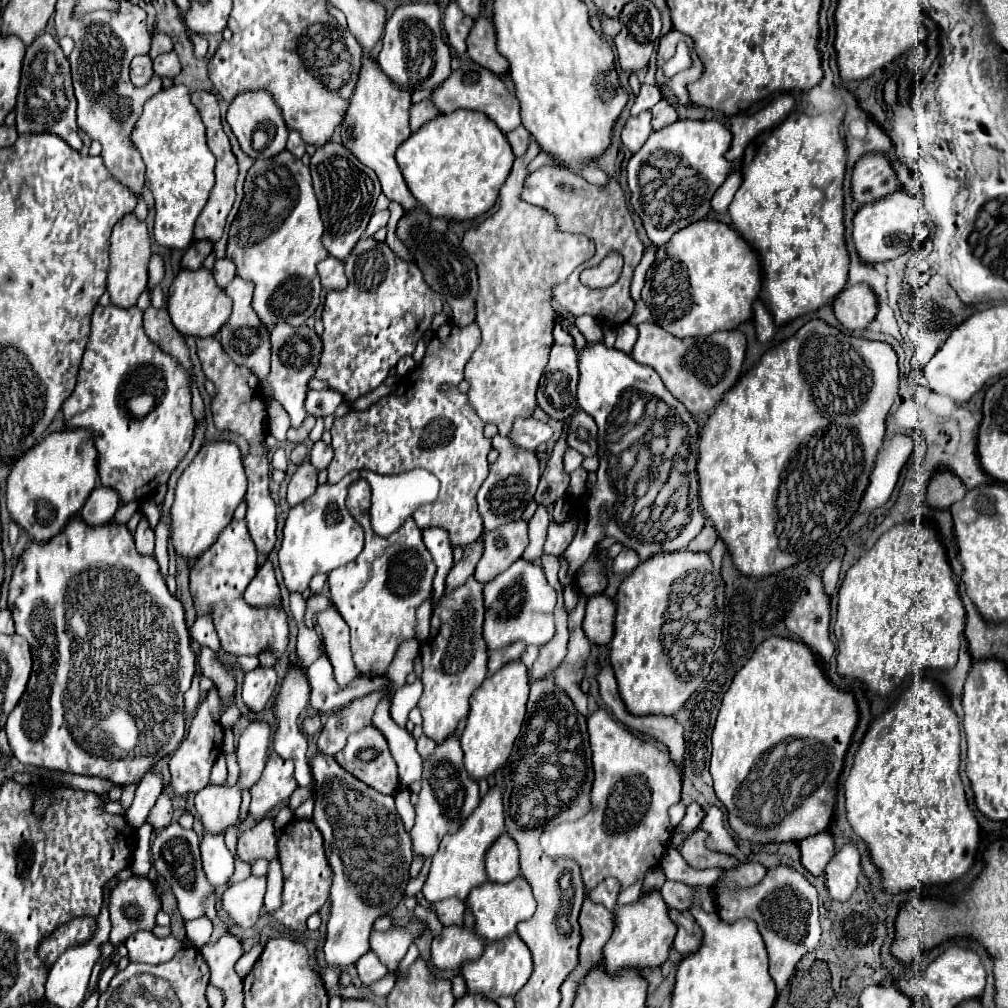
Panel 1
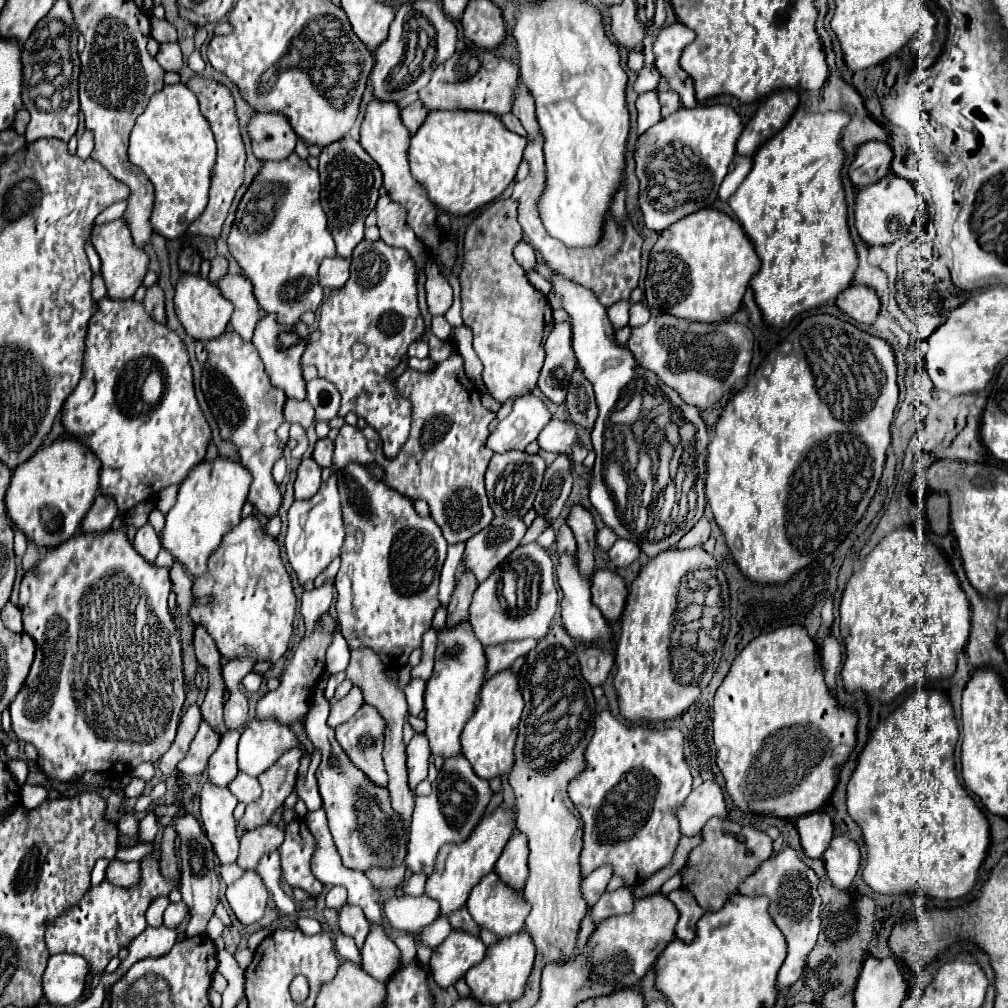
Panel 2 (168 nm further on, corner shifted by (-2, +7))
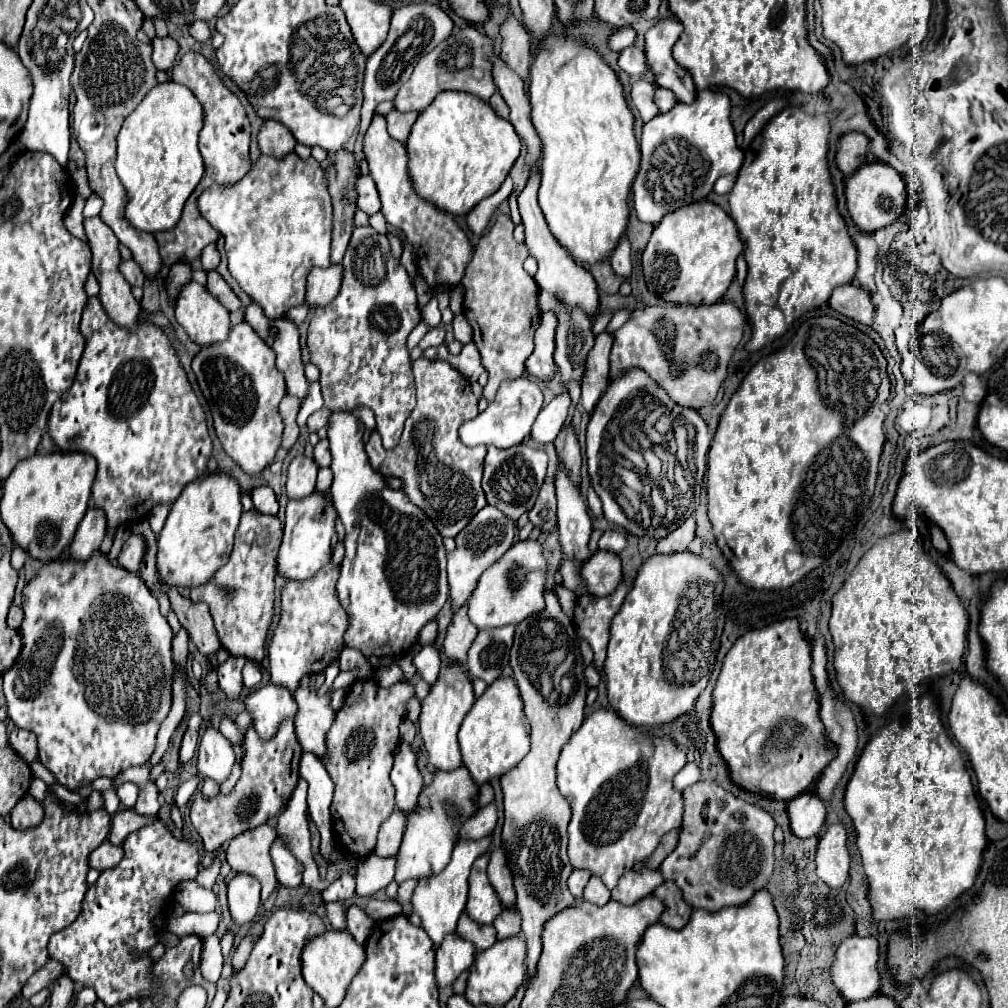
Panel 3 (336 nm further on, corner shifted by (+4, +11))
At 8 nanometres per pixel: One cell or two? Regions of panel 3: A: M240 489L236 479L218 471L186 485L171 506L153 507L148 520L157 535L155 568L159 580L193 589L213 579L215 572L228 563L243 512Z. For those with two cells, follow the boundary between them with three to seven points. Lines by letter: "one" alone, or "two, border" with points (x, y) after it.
A: two, border (170, 506), (165, 521), (158, 535)

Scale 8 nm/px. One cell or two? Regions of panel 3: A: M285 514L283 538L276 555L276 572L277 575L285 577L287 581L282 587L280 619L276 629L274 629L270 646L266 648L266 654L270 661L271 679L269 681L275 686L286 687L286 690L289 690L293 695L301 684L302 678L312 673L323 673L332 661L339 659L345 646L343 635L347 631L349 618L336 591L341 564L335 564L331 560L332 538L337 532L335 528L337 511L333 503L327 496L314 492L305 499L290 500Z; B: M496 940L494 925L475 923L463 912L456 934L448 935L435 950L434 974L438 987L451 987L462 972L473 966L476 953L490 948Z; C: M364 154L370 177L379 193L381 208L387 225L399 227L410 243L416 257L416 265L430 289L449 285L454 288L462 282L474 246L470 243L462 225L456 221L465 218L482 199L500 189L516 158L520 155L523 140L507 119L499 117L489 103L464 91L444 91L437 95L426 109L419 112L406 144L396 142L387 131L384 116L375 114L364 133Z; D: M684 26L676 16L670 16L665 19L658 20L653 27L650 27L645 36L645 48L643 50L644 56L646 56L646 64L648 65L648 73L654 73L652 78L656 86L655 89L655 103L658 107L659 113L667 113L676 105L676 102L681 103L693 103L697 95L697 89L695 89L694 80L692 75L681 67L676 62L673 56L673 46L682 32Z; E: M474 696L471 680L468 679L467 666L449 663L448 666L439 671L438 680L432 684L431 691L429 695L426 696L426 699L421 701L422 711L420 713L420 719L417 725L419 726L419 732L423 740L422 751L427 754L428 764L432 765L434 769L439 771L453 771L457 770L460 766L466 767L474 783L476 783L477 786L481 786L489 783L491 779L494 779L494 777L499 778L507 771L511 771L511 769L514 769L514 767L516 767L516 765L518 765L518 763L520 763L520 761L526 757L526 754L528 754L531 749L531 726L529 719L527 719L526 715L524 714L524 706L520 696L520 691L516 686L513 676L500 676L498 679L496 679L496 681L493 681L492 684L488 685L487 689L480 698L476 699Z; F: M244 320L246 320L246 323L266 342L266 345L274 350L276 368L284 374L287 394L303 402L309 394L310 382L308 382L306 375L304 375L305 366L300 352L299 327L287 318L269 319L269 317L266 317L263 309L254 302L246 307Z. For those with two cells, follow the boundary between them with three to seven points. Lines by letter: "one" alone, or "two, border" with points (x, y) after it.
A: two, border (330, 560), (308, 578), (303, 580), (289, 578), (287, 580)
B: two, border (456, 934), (467, 939), (477, 951)
C: two, border (405, 144), (406, 165), (411, 187), (420, 196), (456, 217)
D: two, border (656, 86), (659, 85), (667, 88), (677, 101)
E: two, border (476, 699), (463, 717), (456, 736), (463, 765)
F: one

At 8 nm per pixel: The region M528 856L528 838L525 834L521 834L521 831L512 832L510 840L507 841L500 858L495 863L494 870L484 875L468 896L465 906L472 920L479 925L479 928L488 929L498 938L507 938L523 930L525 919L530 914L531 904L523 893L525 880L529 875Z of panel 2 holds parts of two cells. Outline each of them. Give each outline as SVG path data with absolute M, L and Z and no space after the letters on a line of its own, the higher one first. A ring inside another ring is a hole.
M521 831L512 832L510 840L504 846L500 858L496 861L494 872L501 881L510 887L523 890L528 869L529 846L528 838Z
M494 870L484 875L483 879L472 888L465 906L479 928L488 929L498 938L507 938L523 930L525 919L531 911L531 904L524 897L523 890L517 891L501 881Z

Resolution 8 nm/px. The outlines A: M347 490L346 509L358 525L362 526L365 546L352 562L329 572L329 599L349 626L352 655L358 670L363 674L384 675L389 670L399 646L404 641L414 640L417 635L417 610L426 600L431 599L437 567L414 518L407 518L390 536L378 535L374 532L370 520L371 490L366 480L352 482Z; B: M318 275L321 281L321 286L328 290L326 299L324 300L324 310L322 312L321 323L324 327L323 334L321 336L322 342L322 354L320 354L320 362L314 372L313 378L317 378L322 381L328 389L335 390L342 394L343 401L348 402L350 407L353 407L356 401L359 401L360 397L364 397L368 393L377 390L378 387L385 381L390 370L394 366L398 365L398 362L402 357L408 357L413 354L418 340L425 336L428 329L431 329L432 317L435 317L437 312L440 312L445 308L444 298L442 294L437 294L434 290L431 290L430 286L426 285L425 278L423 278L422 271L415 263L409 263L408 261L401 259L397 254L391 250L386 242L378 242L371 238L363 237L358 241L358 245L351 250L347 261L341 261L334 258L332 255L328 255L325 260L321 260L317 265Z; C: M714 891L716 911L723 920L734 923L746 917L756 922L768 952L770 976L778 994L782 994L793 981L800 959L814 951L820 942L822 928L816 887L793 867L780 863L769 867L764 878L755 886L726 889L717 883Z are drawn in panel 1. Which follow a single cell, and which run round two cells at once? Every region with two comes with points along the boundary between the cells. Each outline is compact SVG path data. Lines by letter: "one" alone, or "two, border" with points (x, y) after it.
A: one
B: two, border (346, 262), (347, 286), (342, 289), (332, 289), (329, 291)
C: one

